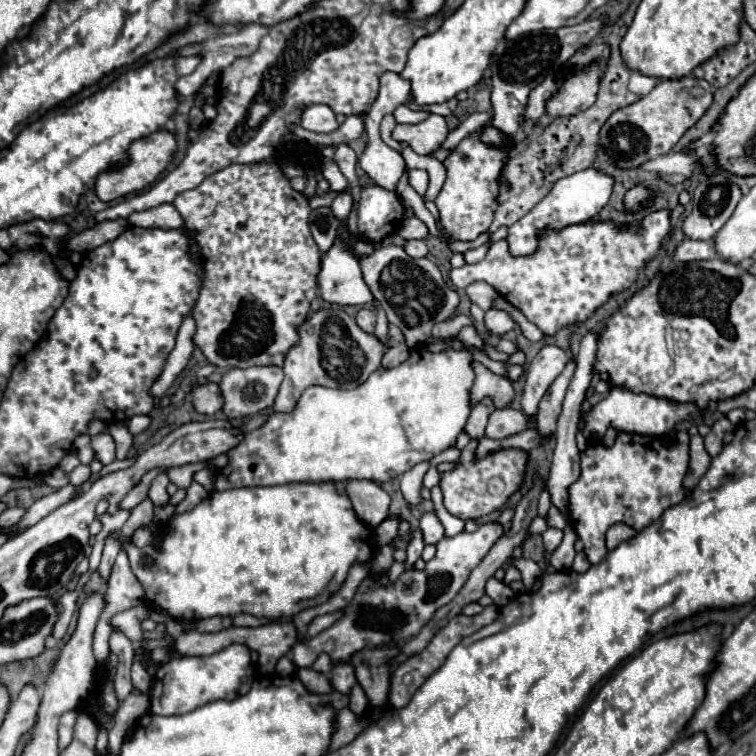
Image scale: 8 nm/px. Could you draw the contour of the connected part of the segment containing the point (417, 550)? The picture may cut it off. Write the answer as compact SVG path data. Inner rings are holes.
M415 530L415 532L413 532L413 538L411 538L409 546L407 546L407 564L415 564L415 560L421 558L423 546L425 546L425 542L423 542L423 538L421 538L421 532Z

